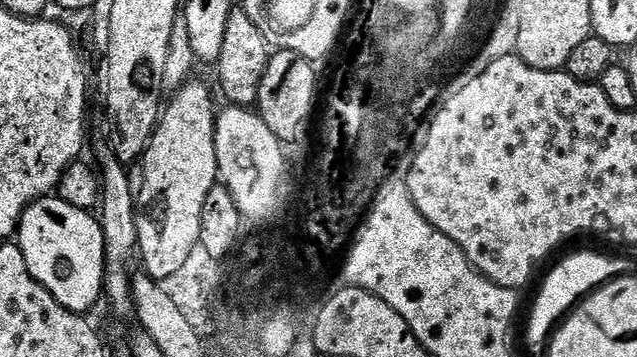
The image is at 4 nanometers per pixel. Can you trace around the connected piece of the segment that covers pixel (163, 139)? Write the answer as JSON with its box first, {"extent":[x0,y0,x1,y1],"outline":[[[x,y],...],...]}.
{"extent":[136,81,219,281],"outline":[[[187,81],[178,91],[169,96],[158,120],[158,128],[146,146],[146,153],[140,160],[143,183],[136,191],[136,212],[138,215],[138,251],[140,259],[146,262],[145,274],[155,281],[167,281],[188,259],[194,246],[200,243],[201,217],[205,199],[219,182],[214,127],[216,108],[210,91],[202,83]]]}

